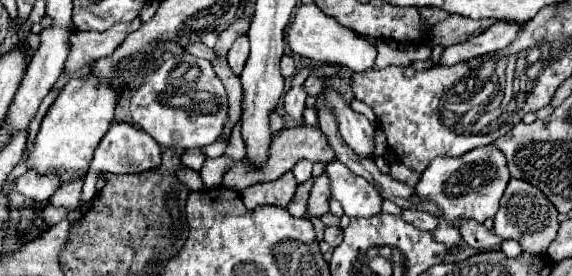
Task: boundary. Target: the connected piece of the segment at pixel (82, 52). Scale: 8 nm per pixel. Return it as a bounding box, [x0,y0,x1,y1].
[64,22,128,74]

